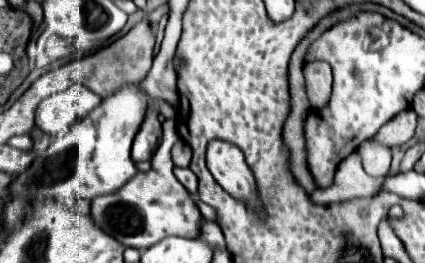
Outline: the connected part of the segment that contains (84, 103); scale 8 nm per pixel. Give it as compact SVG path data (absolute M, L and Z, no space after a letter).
M74 84L66 92L48 96L38 104L36 126L50 136L66 132L76 120L84 118L90 110L100 104L100 96L90 92L82 84Z

